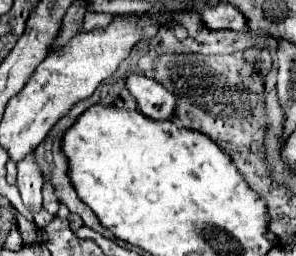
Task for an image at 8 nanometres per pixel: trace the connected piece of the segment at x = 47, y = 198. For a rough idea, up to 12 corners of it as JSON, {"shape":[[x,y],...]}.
{"shape":[[43,180],[43,208],[55,216],[59,200],[49,180]]}

